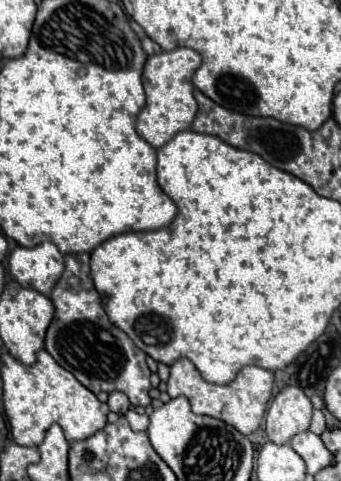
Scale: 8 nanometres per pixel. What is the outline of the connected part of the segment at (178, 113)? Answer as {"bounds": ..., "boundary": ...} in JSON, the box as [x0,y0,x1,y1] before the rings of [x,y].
{"bounds":[136,47,202,149],"boundary":[[[178,47],[178,49],[162,51],[158,55],[148,57],[148,61],[144,65],[144,73],[142,73],[146,105],[136,119],[136,131],[152,147],[156,147],[156,149],[162,147],[176,133],[190,127],[190,123],[198,111],[198,103],[192,95],[192,91],[194,91],[192,75],[198,69],[200,61],[202,61],[200,55],[188,47]]]}

